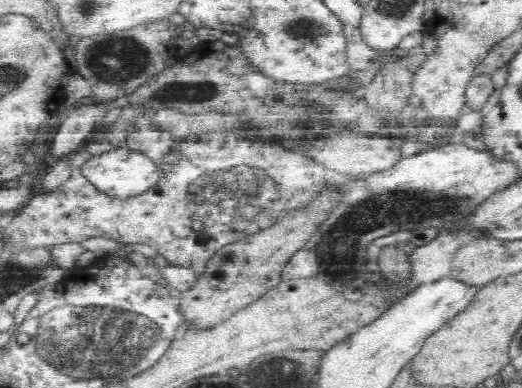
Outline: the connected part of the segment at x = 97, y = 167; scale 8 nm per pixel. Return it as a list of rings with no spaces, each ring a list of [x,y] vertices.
[[[127,147],[93,157],[83,165],[81,171],[99,190],[121,198],[145,192],[147,188],[151,188],[161,178],[157,166],[147,156],[139,151],[129,150]]]

